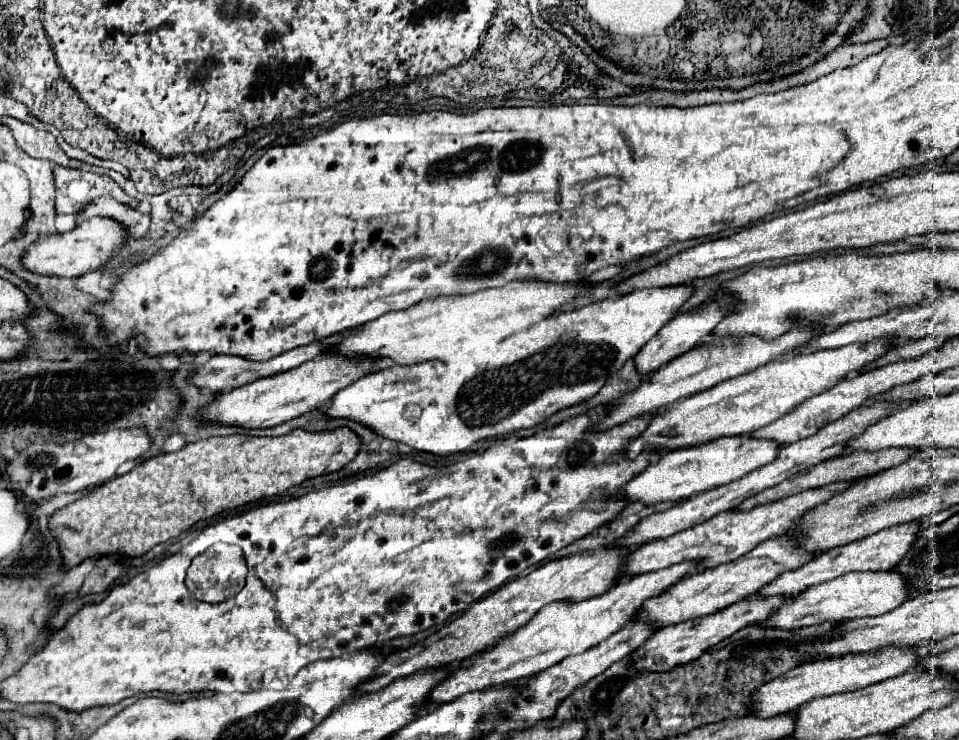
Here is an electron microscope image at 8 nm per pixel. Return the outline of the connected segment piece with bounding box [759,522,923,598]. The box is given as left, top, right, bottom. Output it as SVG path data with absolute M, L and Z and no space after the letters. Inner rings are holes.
M907 522L907 524L899 524L893 528L885 528L879 530L877 534L871 534L867 538L855 540L851 544L827 550L823 554L817 554L817 558L813 558L811 562L807 562L807 566L799 566L799 570L789 570L787 574L781 574L779 578L775 578L775 582L771 582L771 586L763 586L763 590L759 590L759 596L793 596L809 586L815 584L823 584L827 580L839 578L847 572L877 572L877 570L891 570L893 566L899 564L899 560L907 554L907 550L913 546L913 542L917 540L919 532L923 528L919 528L915 522Z

